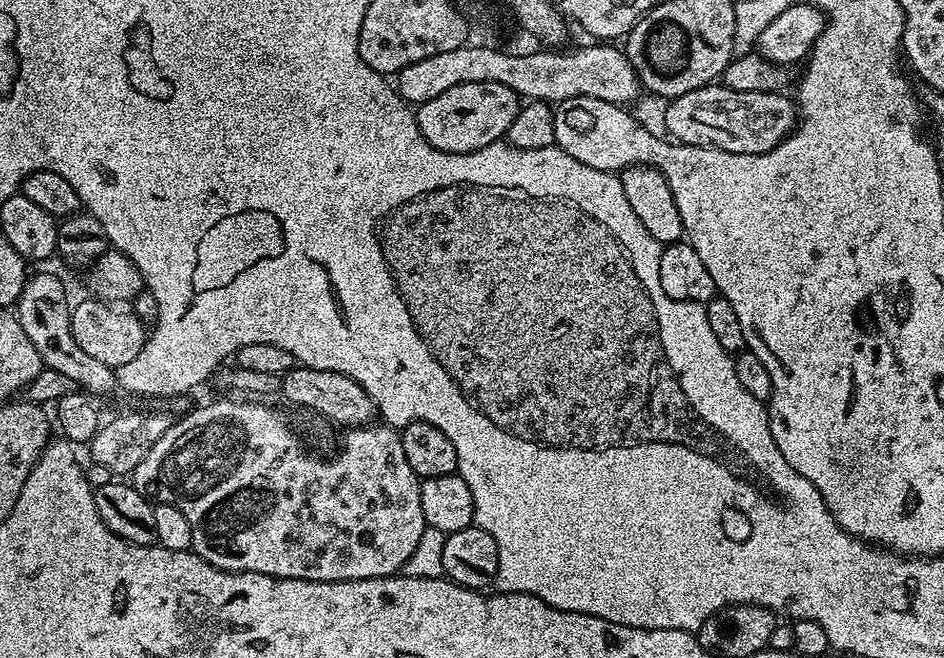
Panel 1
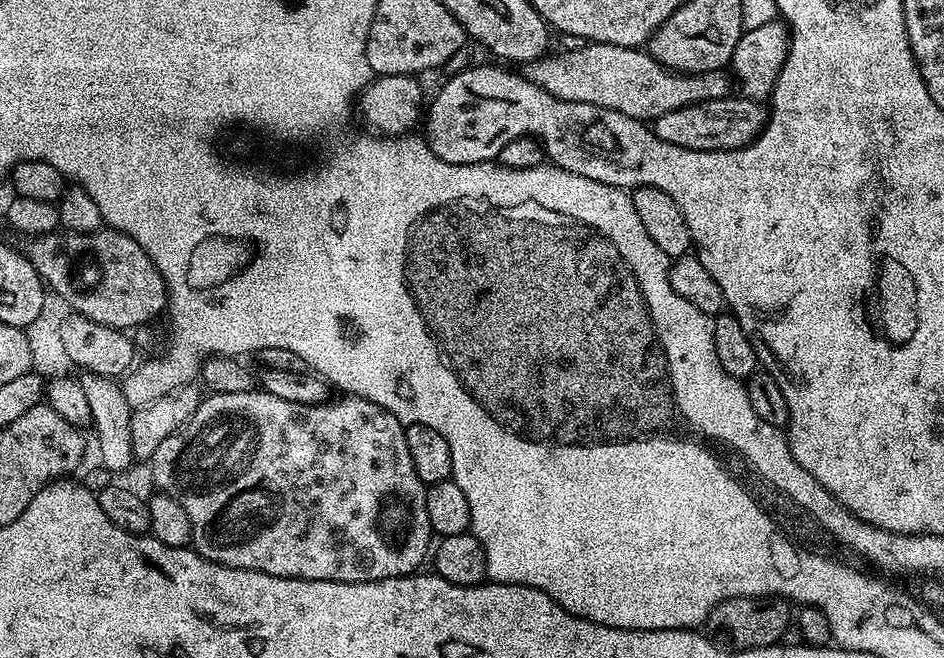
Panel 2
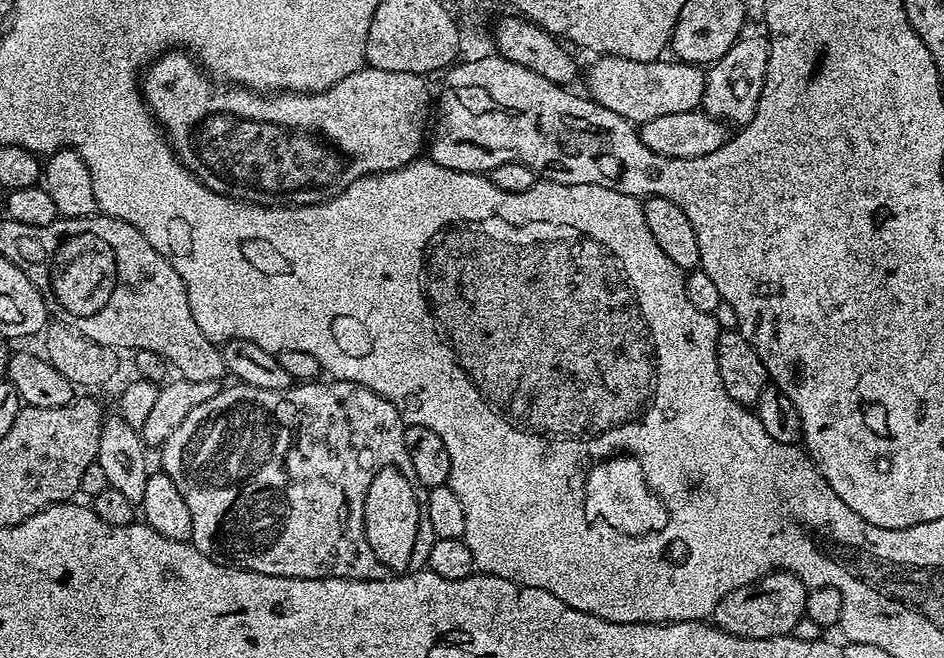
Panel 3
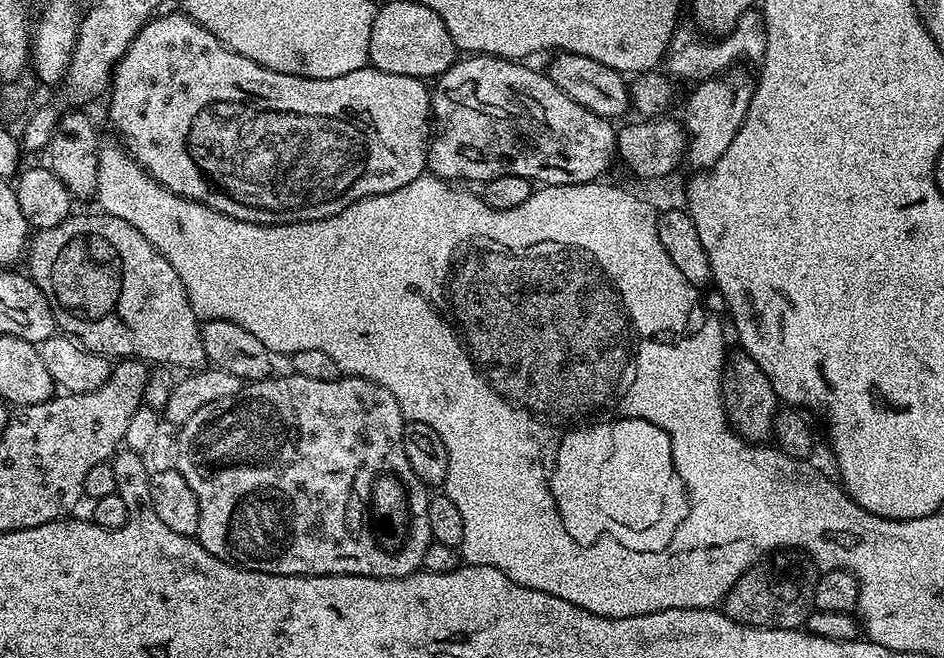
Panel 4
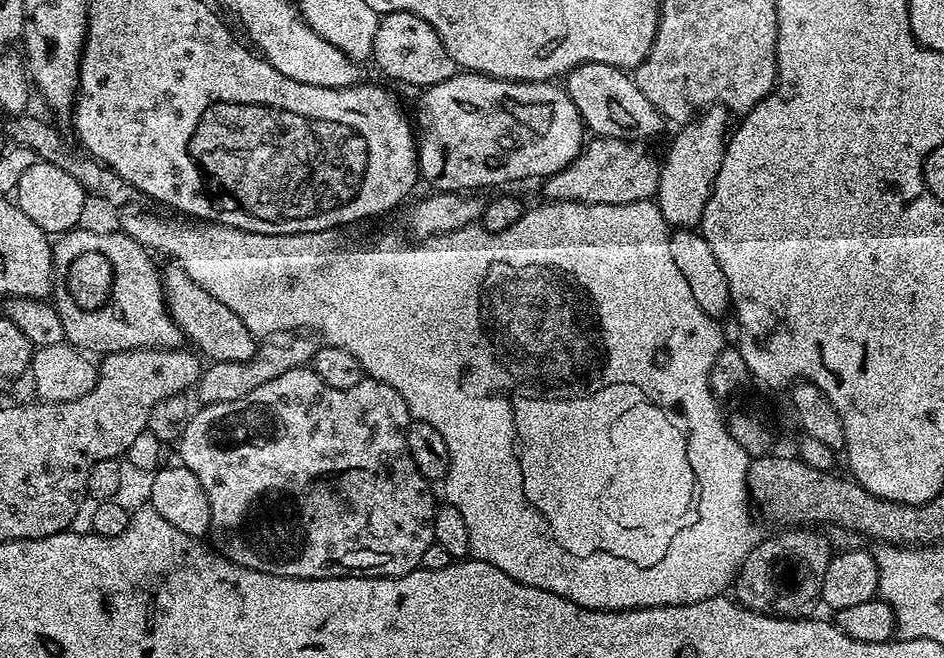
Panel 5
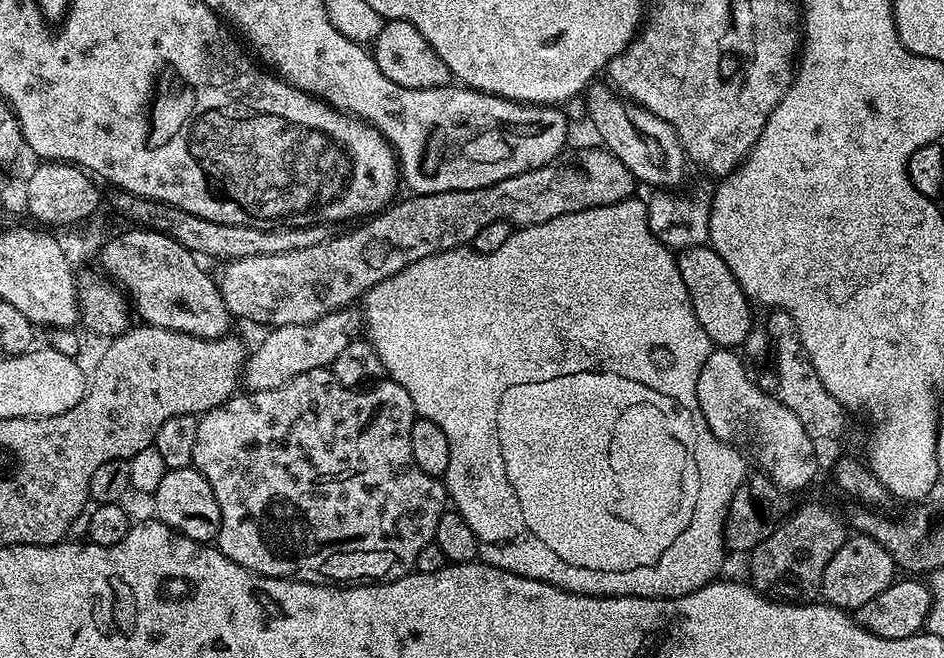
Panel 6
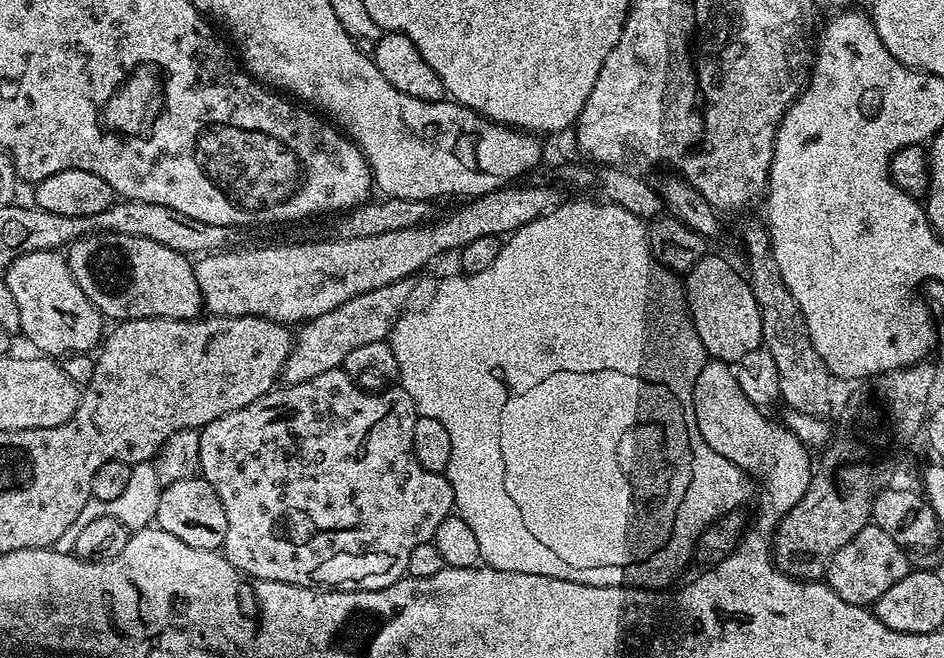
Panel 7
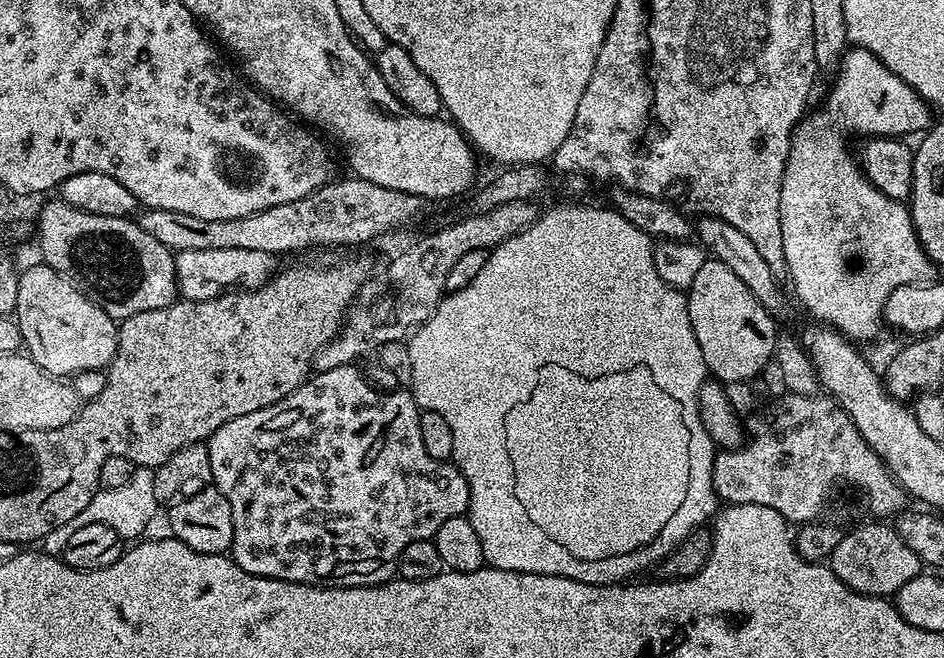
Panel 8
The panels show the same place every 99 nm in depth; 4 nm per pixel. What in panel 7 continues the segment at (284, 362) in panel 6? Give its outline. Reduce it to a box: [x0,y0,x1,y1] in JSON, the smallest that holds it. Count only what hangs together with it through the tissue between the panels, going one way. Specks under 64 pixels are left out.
[283,282,409,385]

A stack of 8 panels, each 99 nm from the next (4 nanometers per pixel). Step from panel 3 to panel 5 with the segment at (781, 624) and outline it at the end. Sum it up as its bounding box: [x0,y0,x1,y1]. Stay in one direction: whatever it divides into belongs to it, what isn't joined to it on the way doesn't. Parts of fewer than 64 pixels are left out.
[734,526,834,620]

